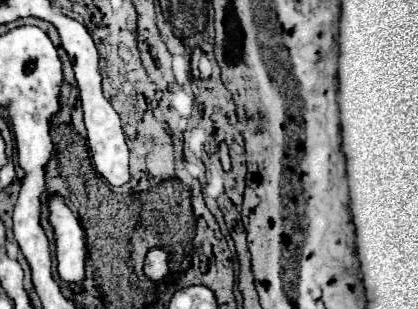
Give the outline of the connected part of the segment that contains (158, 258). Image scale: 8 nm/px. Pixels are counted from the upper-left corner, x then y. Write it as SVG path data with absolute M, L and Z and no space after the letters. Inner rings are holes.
M155 248L147 254L147 260L145 260L145 274L151 278L151 280L161 280L165 274L167 274L167 254L163 248Z

